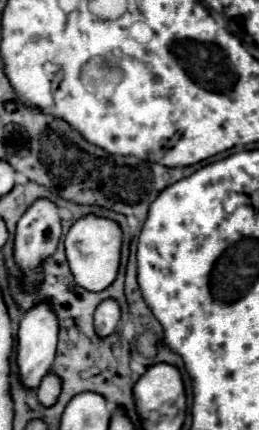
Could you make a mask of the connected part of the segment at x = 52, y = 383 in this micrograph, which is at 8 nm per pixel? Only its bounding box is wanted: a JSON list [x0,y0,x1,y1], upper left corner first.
[38,373,62,407]

